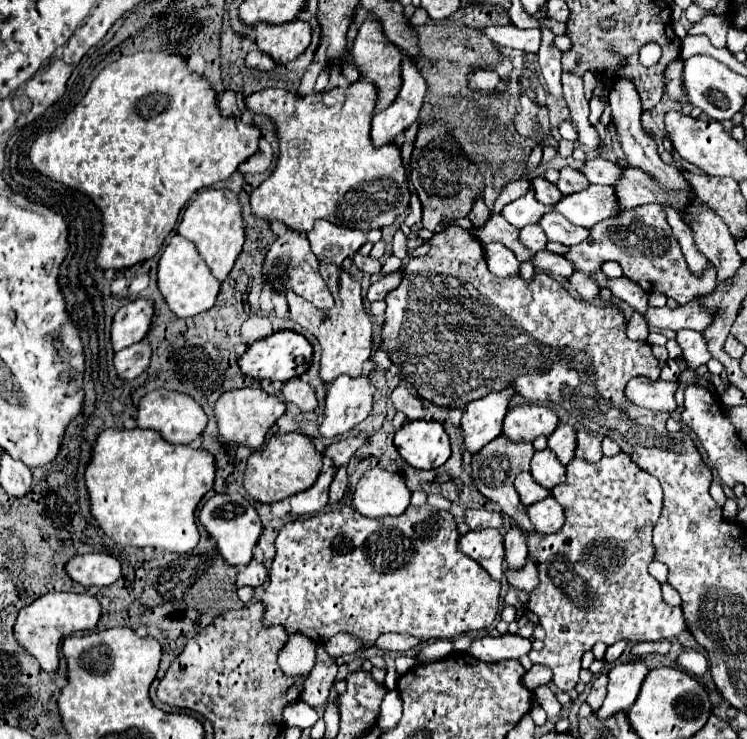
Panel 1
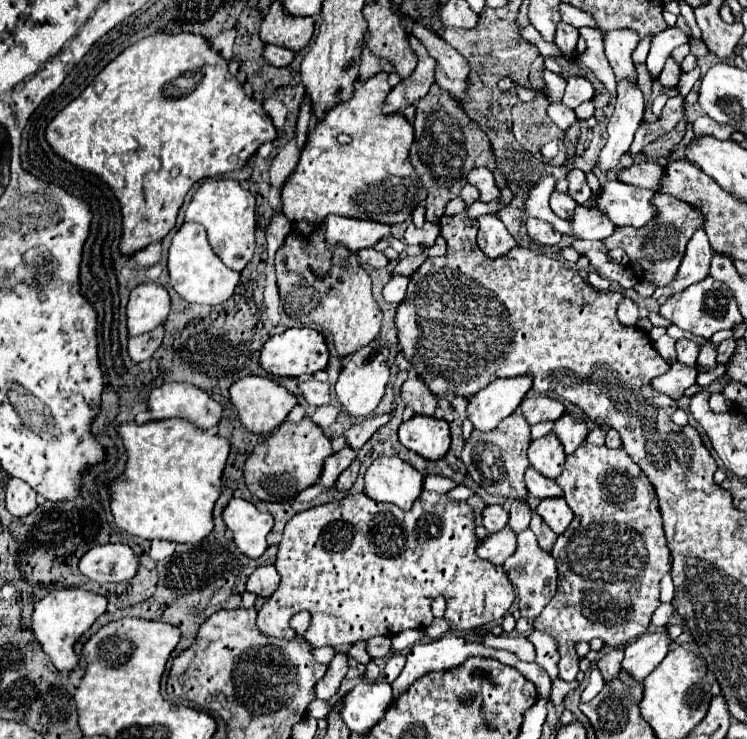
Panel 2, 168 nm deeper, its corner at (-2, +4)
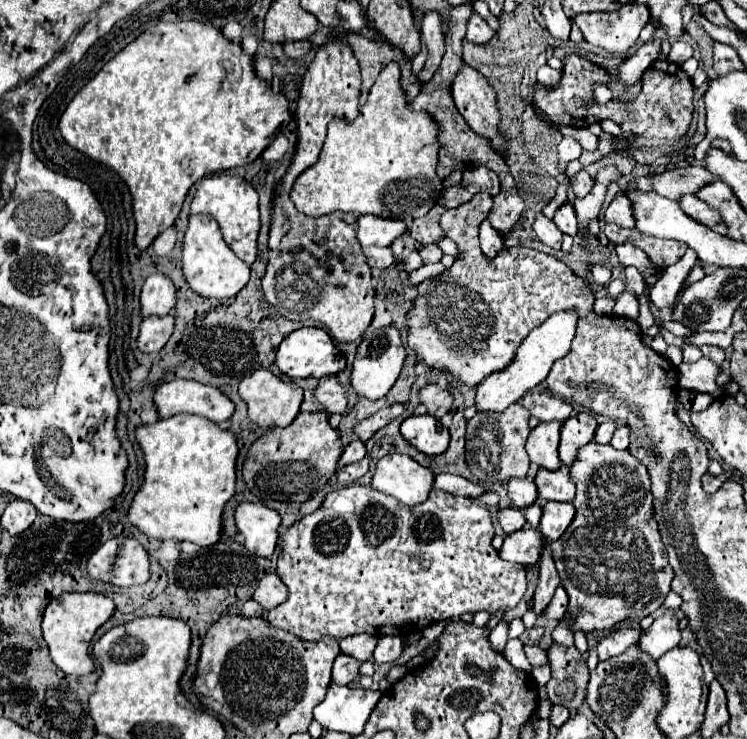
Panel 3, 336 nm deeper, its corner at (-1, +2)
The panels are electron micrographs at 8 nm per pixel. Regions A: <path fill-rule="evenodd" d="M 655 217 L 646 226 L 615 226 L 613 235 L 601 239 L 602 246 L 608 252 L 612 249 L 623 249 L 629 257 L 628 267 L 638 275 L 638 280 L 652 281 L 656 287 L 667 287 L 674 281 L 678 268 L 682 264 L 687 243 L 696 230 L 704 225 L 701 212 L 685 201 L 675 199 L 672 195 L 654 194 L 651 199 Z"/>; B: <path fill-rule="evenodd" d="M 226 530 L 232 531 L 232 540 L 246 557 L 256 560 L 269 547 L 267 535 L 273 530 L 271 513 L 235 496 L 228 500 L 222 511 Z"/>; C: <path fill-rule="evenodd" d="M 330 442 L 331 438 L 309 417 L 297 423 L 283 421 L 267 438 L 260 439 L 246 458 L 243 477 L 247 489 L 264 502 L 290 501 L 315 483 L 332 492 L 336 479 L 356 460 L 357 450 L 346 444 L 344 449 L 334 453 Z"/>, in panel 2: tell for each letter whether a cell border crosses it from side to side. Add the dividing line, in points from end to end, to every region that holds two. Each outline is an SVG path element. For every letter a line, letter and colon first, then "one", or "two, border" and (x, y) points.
A: one
B: one
C: two, border (334, 453), (324, 460), (316, 481), (317, 483)

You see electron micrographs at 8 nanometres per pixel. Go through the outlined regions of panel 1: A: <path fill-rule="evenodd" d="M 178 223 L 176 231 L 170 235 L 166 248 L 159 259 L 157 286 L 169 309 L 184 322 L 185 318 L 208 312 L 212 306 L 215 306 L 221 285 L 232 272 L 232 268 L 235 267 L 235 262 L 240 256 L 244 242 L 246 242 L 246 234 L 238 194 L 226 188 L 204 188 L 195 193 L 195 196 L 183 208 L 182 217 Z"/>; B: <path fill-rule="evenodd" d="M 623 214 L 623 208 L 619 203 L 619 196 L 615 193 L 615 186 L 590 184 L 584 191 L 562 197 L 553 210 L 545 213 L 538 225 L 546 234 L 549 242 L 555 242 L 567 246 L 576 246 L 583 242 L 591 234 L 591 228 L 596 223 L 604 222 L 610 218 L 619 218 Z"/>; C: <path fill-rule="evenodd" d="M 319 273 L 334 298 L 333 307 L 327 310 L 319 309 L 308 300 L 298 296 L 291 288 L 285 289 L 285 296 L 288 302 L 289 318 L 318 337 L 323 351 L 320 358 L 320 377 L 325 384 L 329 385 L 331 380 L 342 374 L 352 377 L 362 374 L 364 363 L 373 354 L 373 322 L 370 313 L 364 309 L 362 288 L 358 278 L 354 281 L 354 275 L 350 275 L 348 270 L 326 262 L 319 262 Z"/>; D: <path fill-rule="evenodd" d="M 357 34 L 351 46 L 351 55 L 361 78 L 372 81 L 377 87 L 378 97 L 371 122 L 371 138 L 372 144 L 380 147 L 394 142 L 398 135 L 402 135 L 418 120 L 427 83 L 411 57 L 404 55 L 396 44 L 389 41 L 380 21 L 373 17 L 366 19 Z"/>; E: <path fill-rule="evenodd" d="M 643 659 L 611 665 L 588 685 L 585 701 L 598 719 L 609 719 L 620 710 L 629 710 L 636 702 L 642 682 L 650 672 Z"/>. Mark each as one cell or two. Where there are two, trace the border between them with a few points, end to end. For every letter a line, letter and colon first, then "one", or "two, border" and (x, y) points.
A: two, border (175, 231), (187, 238), (197, 248), (209, 270), (222, 282)
B: two, border (552, 210), (560, 212), (569, 221), (586, 226), (589, 229)
C: one
D: two, border (404, 55), (400, 62), (401, 86), (393, 101), (375, 113)
E: two, border (607, 672), (606, 694), (595, 712)

